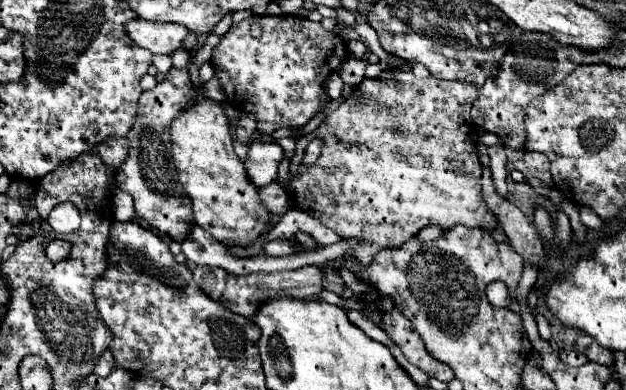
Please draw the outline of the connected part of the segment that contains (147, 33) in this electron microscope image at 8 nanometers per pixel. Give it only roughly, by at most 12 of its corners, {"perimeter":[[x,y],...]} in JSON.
{"perimeter":[[144,19],[128,23],[132,41],[154,55],[184,49],[188,29]]}

